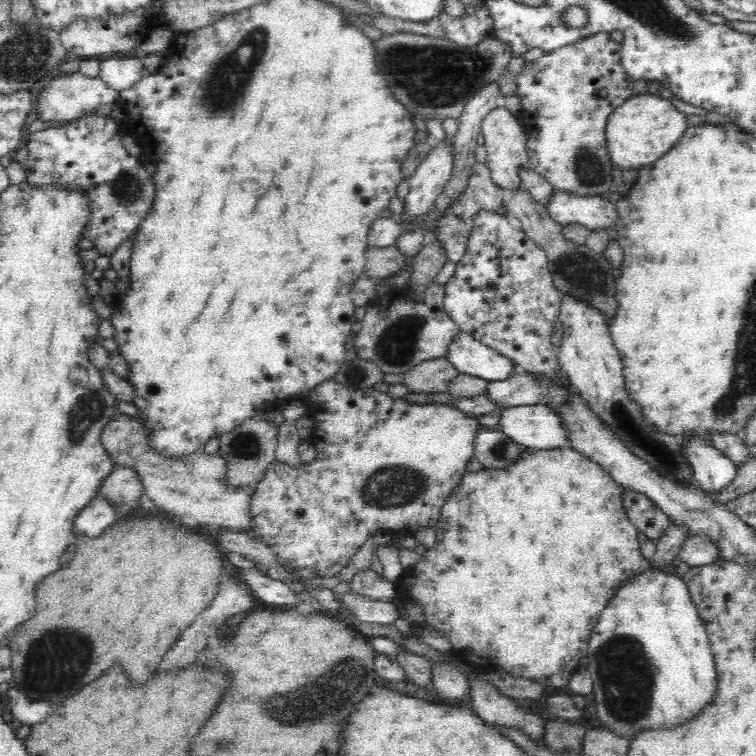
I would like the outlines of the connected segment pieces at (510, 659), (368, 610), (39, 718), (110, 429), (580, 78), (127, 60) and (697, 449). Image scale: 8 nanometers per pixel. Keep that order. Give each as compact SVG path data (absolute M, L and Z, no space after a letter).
M564 446L554 450L535 449L526 451L515 465L498 469L482 469L476 474L467 474L456 488L456 496L444 504L444 512L440 516L440 522L433 526L438 534L434 548L427 550L396 582L396 590L402 596L408 590L411 600L417 600L424 609L424 623L430 626L434 633L443 636L452 642L453 650L458 654L464 654L462 660L470 664L488 664L490 667L500 667L512 677L532 680L544 686L562 688L568 685L572 674L580 660L584 658L587 650L588 638L592 628L596 626L600 613L605 609L608 600L616 592L617 585L626 576L633 573L644 572L651 568L653 559L646 559L640 553L638 529L631 523L622 507L622 491L618 485L596 461L590 460L583 453L574 450L571 446Z
M350 592L340 594L339 598L345 606L349 606L353 617L362 622L394 624L398 620L398 611L389 602L375 601Z
M12 686L8 690L7 696L10 697L8 708L13 718L22 725L35 725L41 723L48 714L52 712L52 704L48 700L30 700L28 695L14 689Z
M122 413L116 414L108 426L103 428L101 443L104 448L113 456L117 466L131 466L140 476L143 485L144 499L147 506L164 508L174 516L184 519L184 524L191 526L202 526L218 528L222 531L233 533L255 534L255 515L251 512L251 500L260 480L250 482L246 485L233 486L228 483L226 473L228 463L225 456L219 452L208 453L200 450L192 453L185 453L184 456L167 456L159 452L151 444L151 428L143 421Z
M609 33L587 36L535 61L526 60L516 82L533 170L555 189L581 197L613 190L614 164L606 150L606 121L620 104L635 94L635 80L621 63L621 45Z
M123 55L101 59L99 77L118 92L132 88L145 75L142 60Z
M694 434L692 438L684 440L682 452L688 455L687 461L693 468L696 485L705 492L718 492L735 480L738 466L711 444L706 444L706 440Z

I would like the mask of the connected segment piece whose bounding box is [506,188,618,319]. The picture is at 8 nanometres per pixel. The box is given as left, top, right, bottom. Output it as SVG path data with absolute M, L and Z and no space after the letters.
M521 188L507 195L506 213L507 218L516 223L526 236L546 253L553 284L561 297L586 303L588 307L600 311L606 319L617 316L617 279L614 278L614 268L603 253L566 240L562 233L563 225L554 221L545 206L535 202L532 195Z

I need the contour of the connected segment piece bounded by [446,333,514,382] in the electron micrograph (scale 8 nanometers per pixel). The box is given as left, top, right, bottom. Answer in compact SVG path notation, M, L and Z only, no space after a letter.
M462 333L450 344L447 359L462 374L478 377L488 382L506 380L514 372L512 362L496 349L475 340L471 335Z

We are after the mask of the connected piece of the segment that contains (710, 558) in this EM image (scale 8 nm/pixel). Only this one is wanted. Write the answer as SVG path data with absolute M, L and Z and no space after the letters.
M692 534L680 547L680 562L690 567L712 564L720 556L719 544L707 534Z

